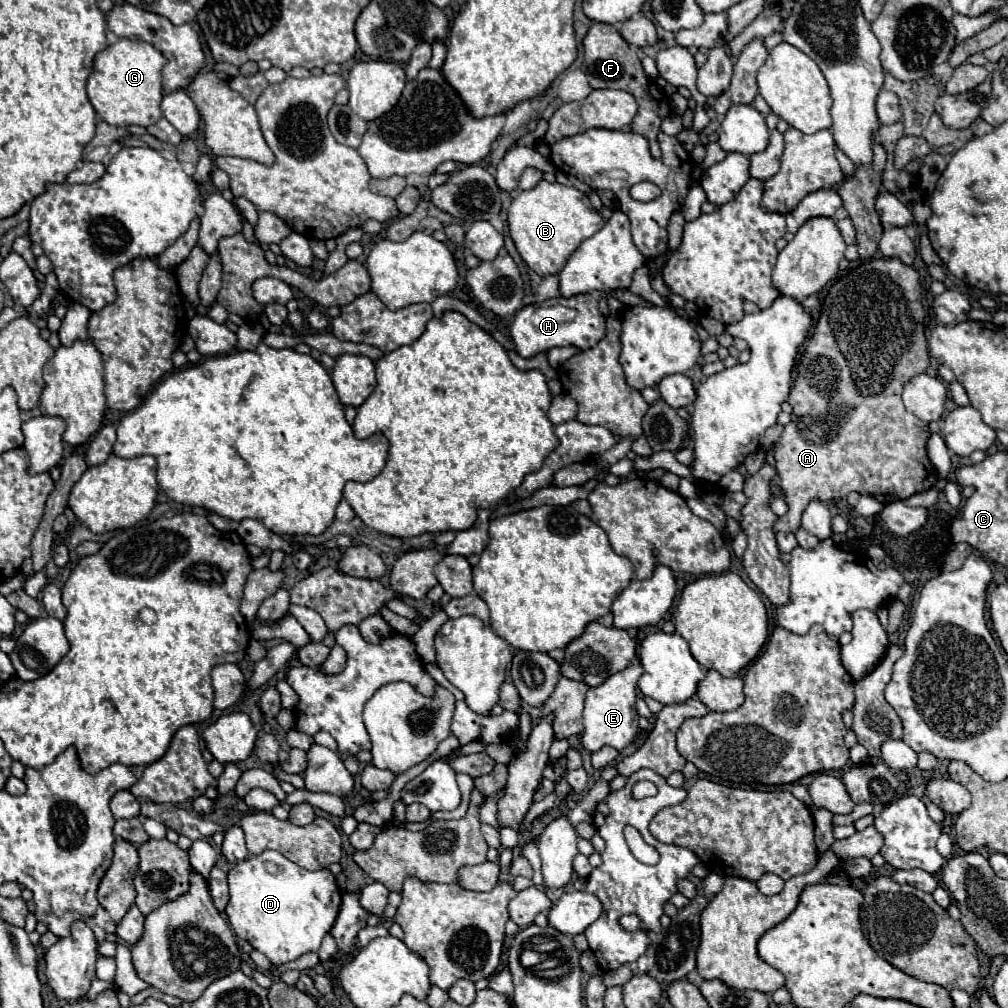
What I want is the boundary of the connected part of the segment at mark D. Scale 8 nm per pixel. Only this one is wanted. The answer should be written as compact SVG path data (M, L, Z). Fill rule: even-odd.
M263 851L237 863L227 879L231 899L225 913L235 935L249 941L273 965L283 965L295 961L303 953L317 951L341 907L339 887L329 869L301 869L279 851ZM335 893L337 901L333 901Z

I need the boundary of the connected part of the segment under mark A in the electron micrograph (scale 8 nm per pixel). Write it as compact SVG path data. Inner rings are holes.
M871 259L867 263L861 263L853 269L849 269L843 277L839 277L827 297L823 299L823 309L821 309L821 315L819 315L819 321L805 345L805 351L801 355L801 361L797 361L797 379L791 387L791 393L789 393L789 403L793 405L793 413L791 413L791 421L785 425L779 441L775 443L773 447L773 457L775 457L775 469L777 469L777 475L779 475L779 487L783 491L783 497L787 501L787 507L789 511L779 517L773 525L775 531L797 531L799 529L799 519L805 511L805 505L813 499L819 499L819 501L831 501L831 499L845 499L851 491L857 491L857 493L865 493L865 495L871 495L871 497L877 497L877 501L881 501L883 505L891 503L891 501L897 501L897 499L907 499L919 491L925 491L925 489L931 489L935 487L937 483L937 471L935 467L931 465L929 457L927 457L927 451L925 451L925 443L929 439L929 427L917 419L913 413L907 413L905 407L903 407L903 401L901 401L901 391L903 391L903 385L913 377L913 375L919 375L919 373L925 373L925 369L929 367L929 349L927 349L927 339L925 339L925 311L923 311L923 305L921 305L921 285L919 285L919 275L913 267L907 267L903 265L901 261L897 259Z

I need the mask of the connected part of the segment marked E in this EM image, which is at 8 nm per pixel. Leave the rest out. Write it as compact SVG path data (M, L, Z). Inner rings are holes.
M633 661L627 669L611 675L605 683L599 687L591 687L587 691L585 699L585 711L583 711L583 725L585 731L581 735L581 745L585 751L595 753L603 745L611 745L617 751L623 751L639 733L638 716L635 711L635 699L637 699L637 681L643 673L643 667L639 661Z

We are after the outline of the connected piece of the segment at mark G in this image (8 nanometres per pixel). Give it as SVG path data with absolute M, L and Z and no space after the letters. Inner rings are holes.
M119 39L109 45L105 51L95 55L93 73L87 81L87 95L98 118L109 125L143 125L149 127L157 123L163 113L159 103L163 99L161 87L161 67L165 65L165 57L153 45L143 41Z

